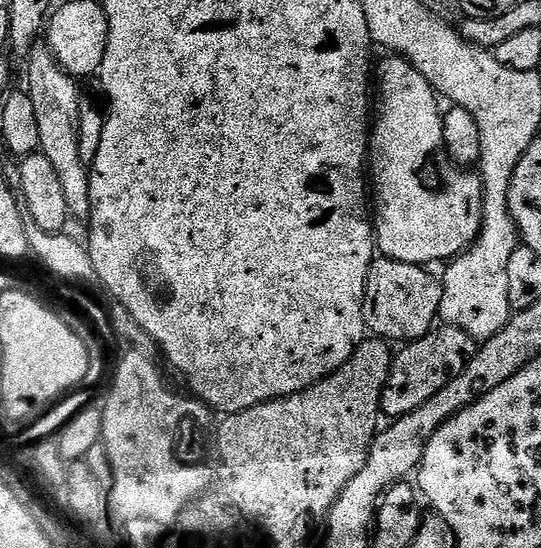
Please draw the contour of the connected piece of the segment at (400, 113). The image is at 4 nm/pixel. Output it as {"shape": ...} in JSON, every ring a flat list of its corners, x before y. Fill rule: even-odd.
{"shape":[[395,54,379,61,380,113,375,113,370,128,370,168,376,171,374,188,374,231,380,256,398,262,432,266,435,260,451,262,471,248,482,222,484,191,479,175,461,166,448,155,444,146,444,117,438,94,430,82,403,56]]}

